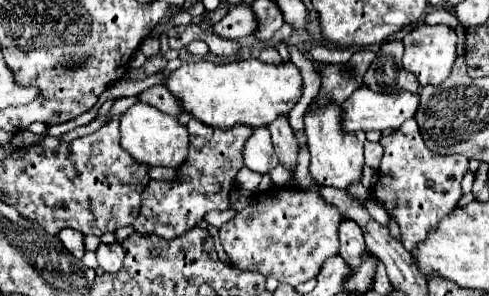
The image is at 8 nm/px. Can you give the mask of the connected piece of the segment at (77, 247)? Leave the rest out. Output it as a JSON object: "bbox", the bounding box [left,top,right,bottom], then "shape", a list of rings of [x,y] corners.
{"bbox":[58,228,86,258],"shape":[[[64,228],[58,232],[58,238],[60,242],[64,244],[64,248],[76,256],[76,258],[82,258],[86,248],[84,248],[84,234],[78,234],[76,230],[70,230],[70,228]]]}

